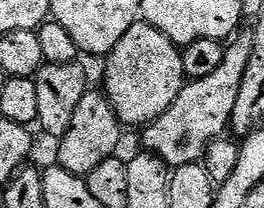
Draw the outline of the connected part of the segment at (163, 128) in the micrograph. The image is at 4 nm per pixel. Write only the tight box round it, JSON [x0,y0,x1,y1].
[144,51,248,168]

